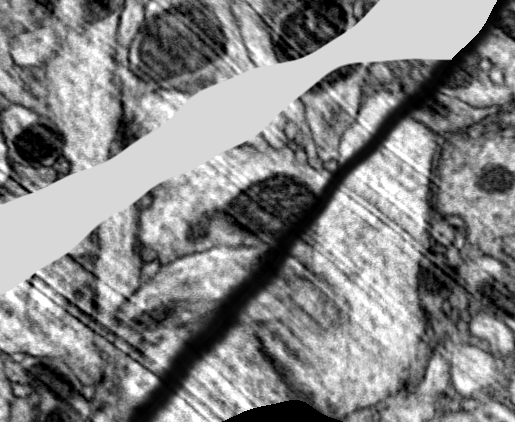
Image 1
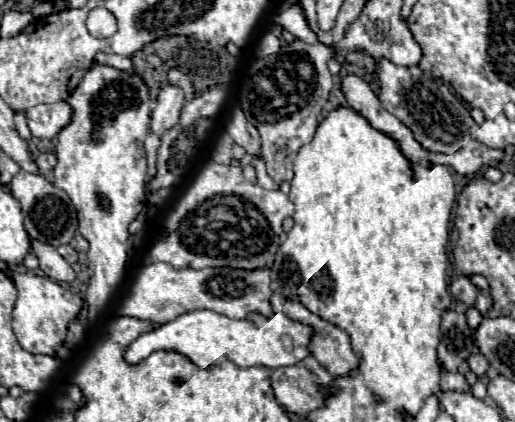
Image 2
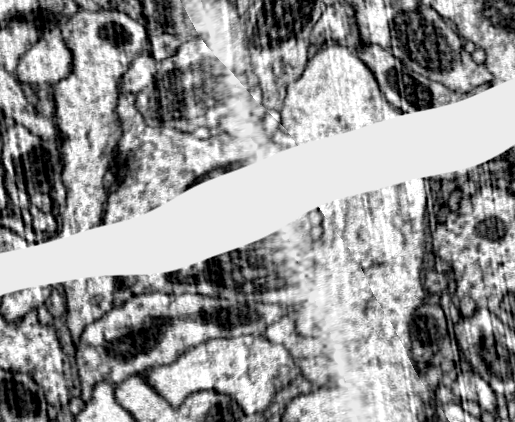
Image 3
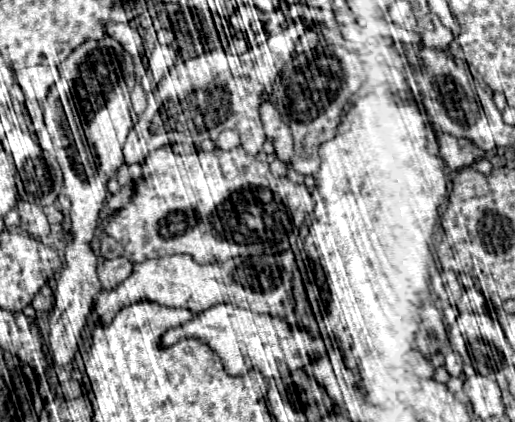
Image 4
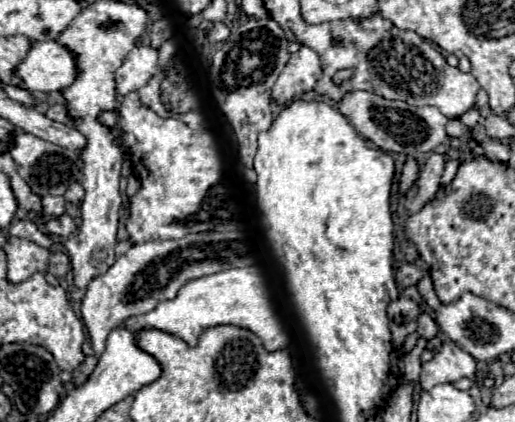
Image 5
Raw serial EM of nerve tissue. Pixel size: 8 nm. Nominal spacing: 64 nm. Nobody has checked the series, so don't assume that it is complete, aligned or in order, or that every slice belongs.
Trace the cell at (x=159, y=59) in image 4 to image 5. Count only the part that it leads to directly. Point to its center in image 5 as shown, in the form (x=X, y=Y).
(x=133, y=76)

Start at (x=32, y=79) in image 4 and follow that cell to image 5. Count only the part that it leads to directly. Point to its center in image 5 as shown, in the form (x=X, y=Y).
(x=51, y=68)

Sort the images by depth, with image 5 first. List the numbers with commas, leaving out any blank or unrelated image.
5, 3, 1, 2, 4

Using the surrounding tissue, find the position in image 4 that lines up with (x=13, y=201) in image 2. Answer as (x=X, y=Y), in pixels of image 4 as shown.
(x=5, y=161)

